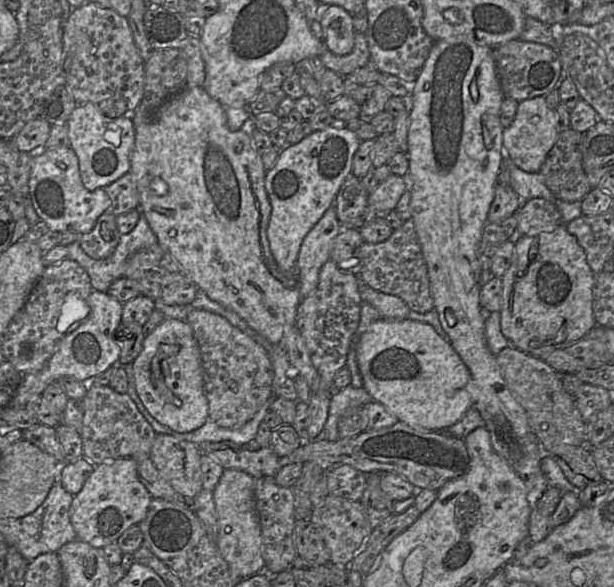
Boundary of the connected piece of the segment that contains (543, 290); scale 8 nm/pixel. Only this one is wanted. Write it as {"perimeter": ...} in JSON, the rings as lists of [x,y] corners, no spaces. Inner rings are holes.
{"perimeter":[[[564,224],[552,231],[522,236],[515,243],[512,262],[501,280],[501,331],[511,346],[524,353],[543,360],[554,350],[579,341],[597,325],[593,312],[595,276],[586,261],[584,249]]]}

